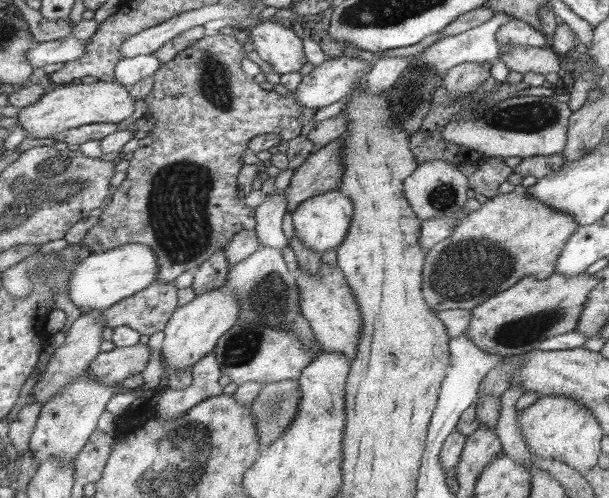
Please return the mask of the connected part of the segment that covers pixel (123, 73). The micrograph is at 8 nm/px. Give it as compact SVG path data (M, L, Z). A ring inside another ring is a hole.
M155 53L123 57L115 66L115 79L126 88L134 86L140 79L152 76L162 66Z

